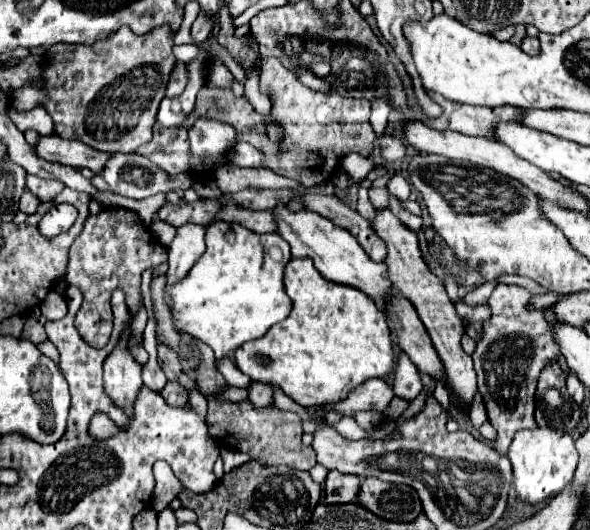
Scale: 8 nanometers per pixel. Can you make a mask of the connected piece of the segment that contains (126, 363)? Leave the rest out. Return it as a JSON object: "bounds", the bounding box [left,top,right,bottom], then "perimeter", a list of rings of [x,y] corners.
{"bounds":[103,327,143,415],"perimeter":[[[131,327],[123,329],[115,349],[103,363],[105,391],[109,391],[109,397],[113,397],[113,401],[117,401],[117,405],[121,405],[127,415],[133,413],[133,401],[143,385],[141,365],[133,359],[129,341],[131,341]]]}

